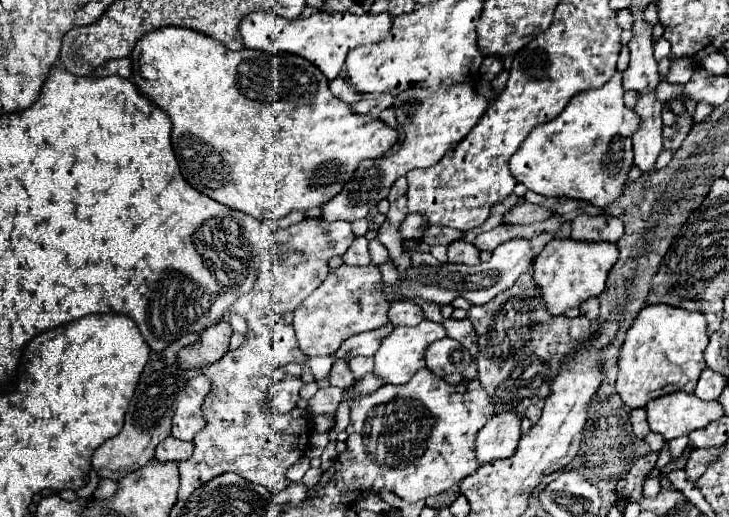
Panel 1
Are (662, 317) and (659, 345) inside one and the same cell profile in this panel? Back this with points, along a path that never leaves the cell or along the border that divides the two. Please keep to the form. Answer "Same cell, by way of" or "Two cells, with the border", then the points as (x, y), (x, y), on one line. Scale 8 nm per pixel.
Same cell, by way of (664, 333)

